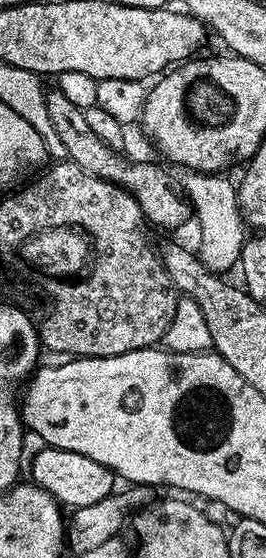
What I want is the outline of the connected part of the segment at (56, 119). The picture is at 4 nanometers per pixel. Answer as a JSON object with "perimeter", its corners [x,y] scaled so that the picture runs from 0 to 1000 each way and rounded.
{"perimeter":[[[214,161],[173,165],[173,195],[180,211],[195,211],[195,226],[226,254],[241,254],[241,269],[259,292],[301,297],[301,305],[331,305],[368,319],[391,319],[425,330],[447,330],[474,344],[492,344],[511,362],[534,371],[538,389],[609,409],[669,409],[699,392],[718,392],[722,375],[711,357],[639,324],[639,315],[594,294],[560,294],[549,287],[485,287],[444,274],[440,263],[406,260],[383,253],[331,226],[323,201],[289,194],[271,181]]]}

